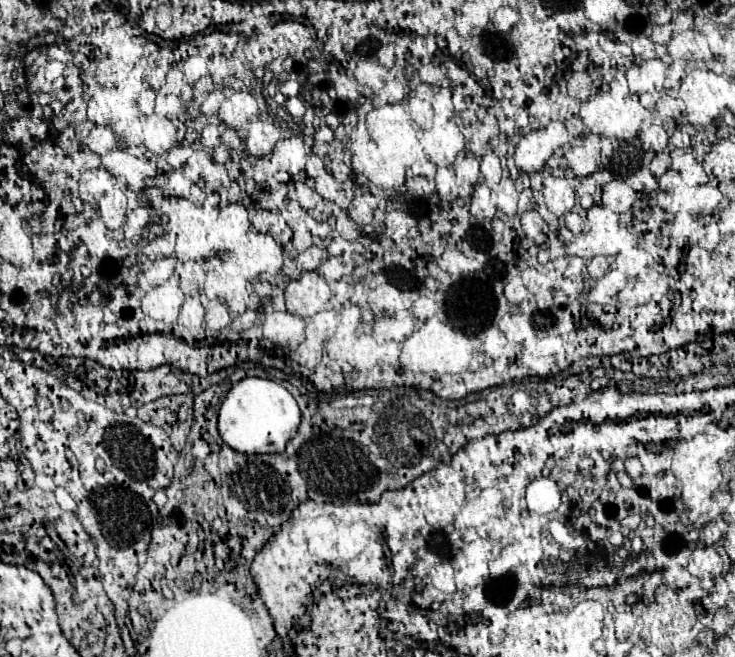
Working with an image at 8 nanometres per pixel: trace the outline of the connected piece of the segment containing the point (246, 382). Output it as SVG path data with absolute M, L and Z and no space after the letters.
M246 377L232 385L218 415L218 431L224 443L240 453L278 453L294 437L298 425L300 409L290 391L260 377Z

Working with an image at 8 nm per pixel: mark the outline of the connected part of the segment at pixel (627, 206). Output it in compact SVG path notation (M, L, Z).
M615 178L606 184L602 192L602 204L617 202L621 214L629 212L637 200L634 190L622 178Z

